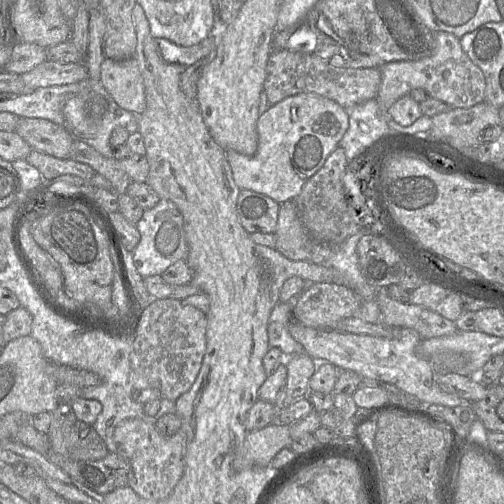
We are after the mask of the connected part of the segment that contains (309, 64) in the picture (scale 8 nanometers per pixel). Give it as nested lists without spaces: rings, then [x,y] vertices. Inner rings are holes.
[[[289,49],[272,50],[266,67],[264,91],[271,105],[300,93],[315,93],[338,103],[344,109],[377,97],[381,84],[378,68],[337,67],[315,53]]]

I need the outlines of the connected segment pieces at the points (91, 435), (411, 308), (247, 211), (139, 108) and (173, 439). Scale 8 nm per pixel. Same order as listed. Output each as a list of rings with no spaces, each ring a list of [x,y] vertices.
[[[59,402],[51,414],[47,437],[51,448],[72,460],[99,460],[109,450],[92,425],[77,418],[70,403]]]
[[[378,288],[375,300],[385,324],[415,330],[420,339],[449,336],[458,331],[455,322],[423,306],[401,303],[387,295],[386,288]]]
[[[241,189],[236,209],[241,225],[249,234],[275,233],[280,204],[270,197]]]
[[[135,57],[114,60],[106,58],[100,68],[100,82],[119,107],[136,115],[142,115],[146,109],[145,87],[140,68]]]
[[[132,418],[119,423],[113,433],[116,454],[125,462],[128,470],[128,486],[148,501],[166,499],[179,482],[184,471],[186,434],[181,428],[170,437],[161,435],[155,424]]]

